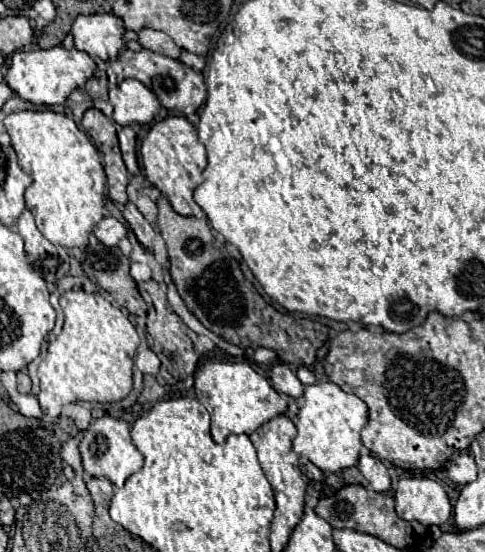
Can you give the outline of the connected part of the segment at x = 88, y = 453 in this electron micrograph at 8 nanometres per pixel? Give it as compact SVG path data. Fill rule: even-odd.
M112 416L96 418L90 424L90 428L84 432L84 440L80 442L80 454L82 454L84 470L90 476L108 478L118 488L124 486L126 478L132 476L134 472L138 472L142 468L142 464L144 464L142 454L134 448L132 440L130 440L128 424L124 420L118 420L118 418L112 418Z

